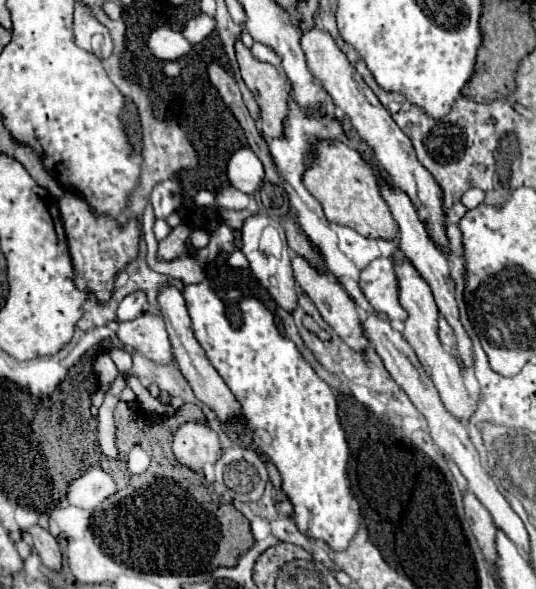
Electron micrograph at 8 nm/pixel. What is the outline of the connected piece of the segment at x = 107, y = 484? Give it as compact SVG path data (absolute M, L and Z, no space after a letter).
M91 468L67 486L67 502L79 508L95 508L113 492L113 478L101 468Z

